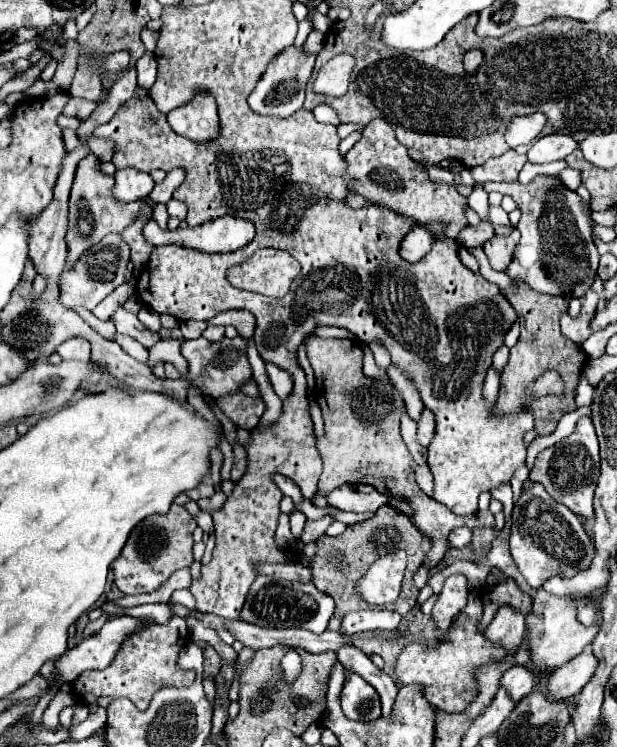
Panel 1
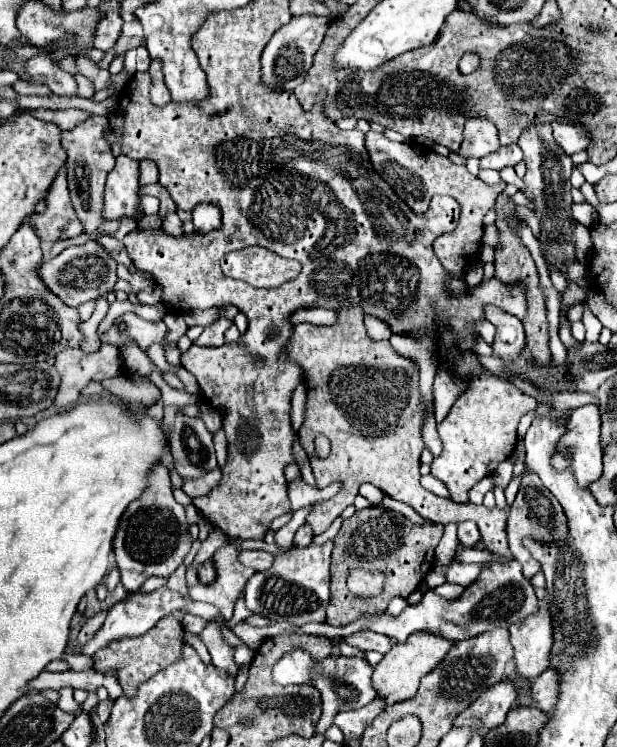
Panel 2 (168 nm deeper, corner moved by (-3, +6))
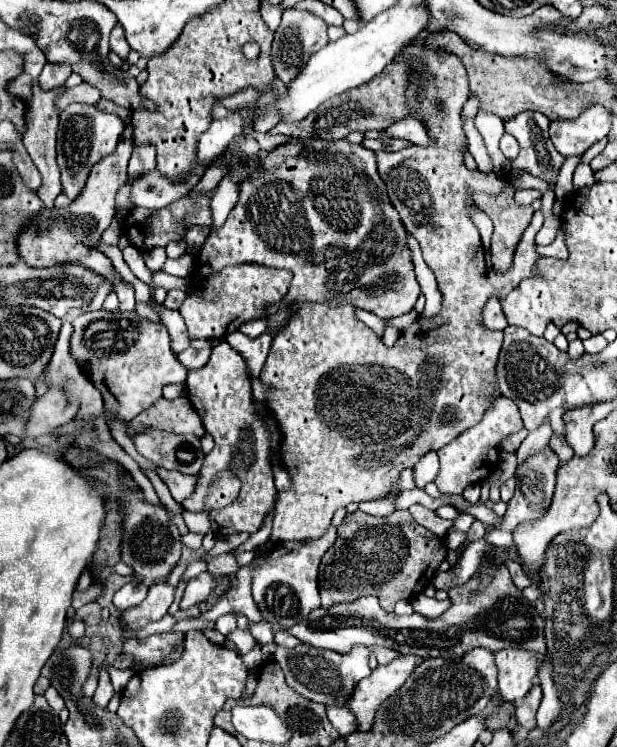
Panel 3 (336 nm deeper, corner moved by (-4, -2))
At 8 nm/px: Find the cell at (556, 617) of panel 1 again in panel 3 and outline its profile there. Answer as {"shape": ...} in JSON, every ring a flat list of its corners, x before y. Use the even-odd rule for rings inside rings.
{"shape":[[499,650,495,652,495,664,499,670,499,694,503,702,519,702,531,690,531,680,537,676,539,660,531,652,523,650]]}

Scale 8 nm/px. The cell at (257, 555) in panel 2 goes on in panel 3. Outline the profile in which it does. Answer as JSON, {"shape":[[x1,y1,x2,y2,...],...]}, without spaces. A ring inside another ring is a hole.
{"shape":[[219,554,213,558,207,558,207,572,213,576,233,576,237,570,239,570,239,564,231,554]]}

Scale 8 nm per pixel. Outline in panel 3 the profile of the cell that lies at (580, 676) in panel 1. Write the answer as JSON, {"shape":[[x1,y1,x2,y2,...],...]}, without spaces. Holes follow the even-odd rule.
{"shape":[[537,684,529,690,529,694,521,702,517,702,517,706,515,706,517,724,523,726,525,730,535,728,535,712,537,712,539,704,541,704,541,686]]}

